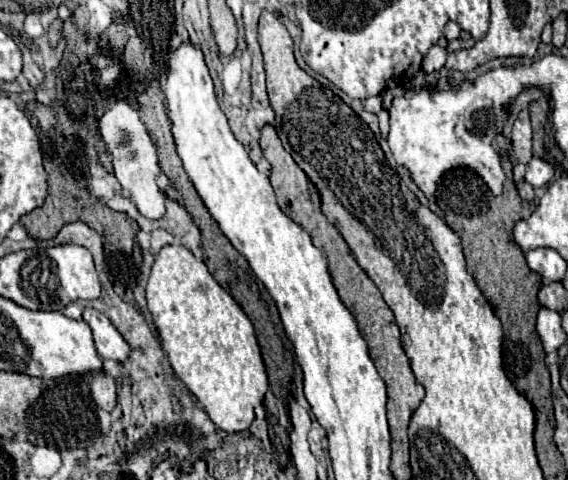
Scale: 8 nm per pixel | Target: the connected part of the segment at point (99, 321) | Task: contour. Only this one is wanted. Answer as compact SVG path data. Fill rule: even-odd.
M85 308L83 320L91 326L95 348L103 360L125 362L129 358L129 352L131 352L129 344L125 342L125 338L119 334L119 330L111 324L111 320L105 314L93 308Z

